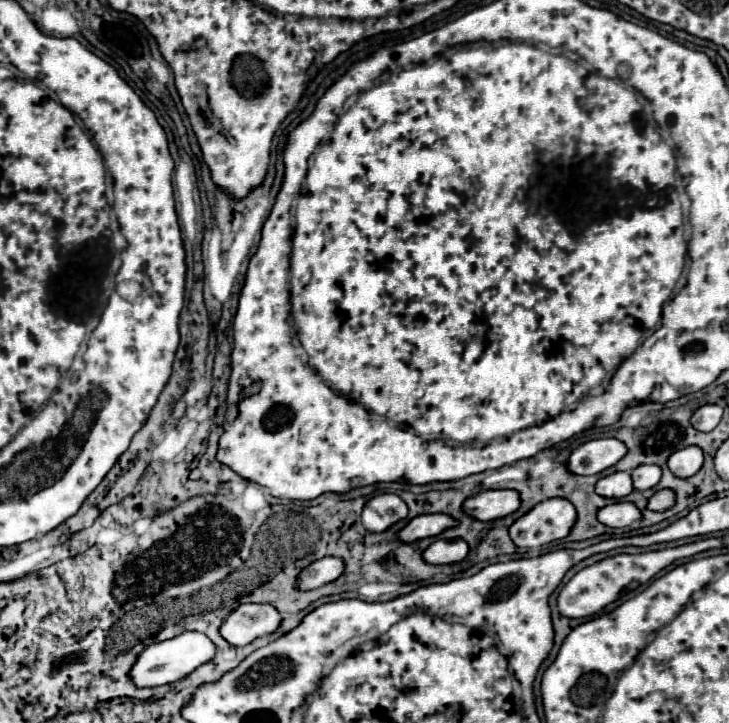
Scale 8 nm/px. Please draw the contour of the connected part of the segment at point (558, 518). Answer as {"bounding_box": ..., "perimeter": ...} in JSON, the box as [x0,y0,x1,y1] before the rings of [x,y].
{"bounding_box":[511,498,577,548],"perimeter":[[[549,498],[511,526],[511,540],[521,548],[537,548],[565,538],[577,520],[575,506],[565,498]]]}

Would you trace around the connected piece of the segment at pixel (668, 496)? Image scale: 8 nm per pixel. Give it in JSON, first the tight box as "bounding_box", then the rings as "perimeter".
{"bounding_box":[649,490,675,510],"perimeter":[[[659,490],[649,500],[649,506],[651,510],[667,510],[667,506],[673,506],[673,502],[675,502],[675,494],[671,490]]]}

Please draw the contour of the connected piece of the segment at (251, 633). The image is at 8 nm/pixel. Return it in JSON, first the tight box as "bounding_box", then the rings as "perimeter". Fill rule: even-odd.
{"bounding_box":[221,604,281,646],"perimeter":[[[241,604],[221,626],[221,636],[233,646],[245,646],[259,636],[273,634],[281,624],[281,612],[271,604]]]}

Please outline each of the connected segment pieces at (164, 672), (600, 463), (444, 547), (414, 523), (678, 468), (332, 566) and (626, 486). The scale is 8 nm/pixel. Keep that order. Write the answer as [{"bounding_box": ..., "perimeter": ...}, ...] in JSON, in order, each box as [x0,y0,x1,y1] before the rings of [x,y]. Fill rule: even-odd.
[{"bounding_box":[131,632,217,688],"perimeter":[[[183,632],[183,634],[175,636],[173,640],[165,640],[165,642],[159,642],[159,644],[153,644],[153,646],[145,648],[145,652],[141,652],[141,656],[137,658],[137,662],[131,670],[131,678],[141,688],[171,684],[171,682],[177,682],[177,680],[189,676],[201,664],[209,662],[215,656],[215,652],[217,652],[215,644],[205,634],[201,634],[201,632]]]},{"bounding_box":[569,438,627,474],"perimeter":[[[599,438],[581,444],[569,458],[569,470],[573,474],[599,474],[609,466],[615,466],[627,454],[627,446],[617,438]]]},{"bounding_box":[423,538,469,564],"perimeter":[[[463,538],[457,540],[437,540],[425,552],[423,558],[429,564],[457,564],[469,554],[469,544]]]},{"bounding_box":[399,514,459,542],"perimeter":[[[425,514],[425,516],[417,516],[413,518],[401,532],[399,532],[399,540],[401,542],[415,542],[421,538],[429,538],[429,536],[437,536],[453,526],[457,526],[459,522],[455,518],[451,518],[449,514]]]},{"bounding_box":[667,446,703,478],"perimeter":[[[687,446],[683,450],[677,450],[667,464],[677,478],[691,478],[703,466],[703,450],[699,446]]]},{"bounding_box":[299,556,345,590],"perimeter":[[[335,556],[321,558],[321,560],[309,564],[303,570],[303,574],[299,574],[299,588],[313,590],[323,584],[329,584],[329,582],[337,580],[343,574],[343,570],[345,570],[345,562],[341,558],[335,558]]]},{"bounding_box":[595,472,633,498],"perimeter":[[[615,472],[597,482],[595,492],[603,498],[625,498],[633,492],[633,482],[629,472]]]}]

